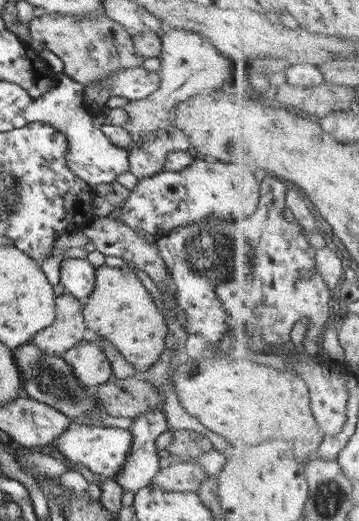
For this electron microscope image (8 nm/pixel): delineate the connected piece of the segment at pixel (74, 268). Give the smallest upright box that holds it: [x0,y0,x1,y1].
[58,258,94,300]

